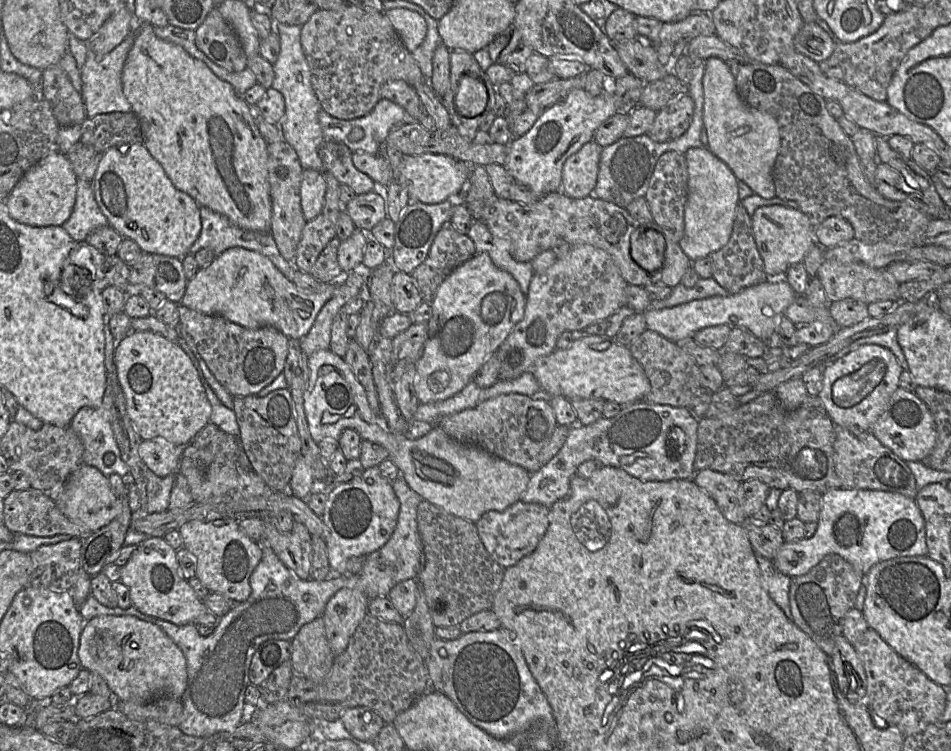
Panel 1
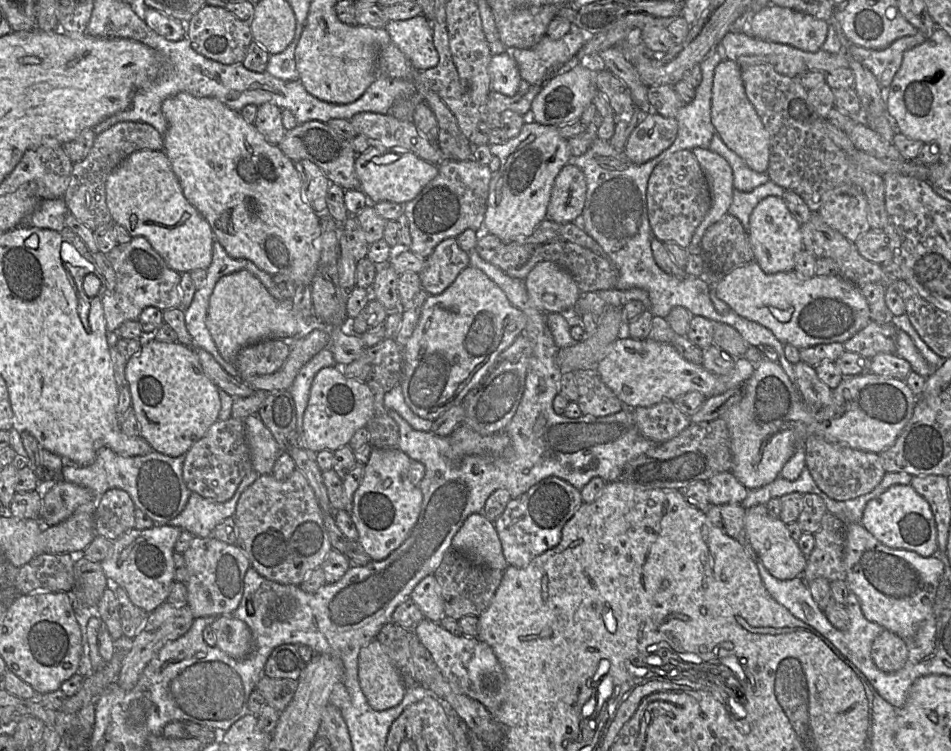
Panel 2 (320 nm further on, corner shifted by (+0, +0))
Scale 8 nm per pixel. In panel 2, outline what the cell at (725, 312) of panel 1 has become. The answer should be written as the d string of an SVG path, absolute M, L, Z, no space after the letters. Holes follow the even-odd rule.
M752 261L744 266L732 270L731 272L723 276L722 279L717 282L715 286L715 292L716 292L716 296L720 300L725 302L729 306L729 308L732 311L734 311L736 314L768 328L783 345L791 344L798 349L808 348L819 344L830 344L830 343L843 344L845 341L850 339L852 336L854 336L857 332L862 330L867 324L871 322L869 306L861 290L851 282L840 277L839 275L832 275L832 276L814 275L812 278L803 278L794 270L787 271L787 272L778 272L774 274L766 274L760 268L760 266L756 261Z

